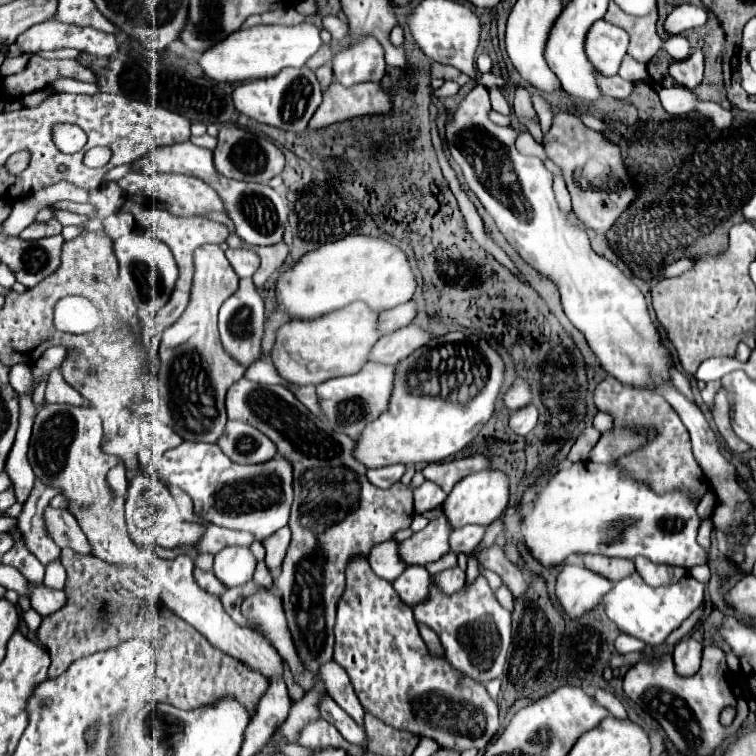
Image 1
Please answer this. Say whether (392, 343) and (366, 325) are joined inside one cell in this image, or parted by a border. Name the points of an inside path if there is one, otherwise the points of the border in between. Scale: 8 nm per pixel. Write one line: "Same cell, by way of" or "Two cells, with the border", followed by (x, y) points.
Two cells, with the border (367, 363), (370, 350), (373, 349), (374, 344), (381, 338), (381, 335)

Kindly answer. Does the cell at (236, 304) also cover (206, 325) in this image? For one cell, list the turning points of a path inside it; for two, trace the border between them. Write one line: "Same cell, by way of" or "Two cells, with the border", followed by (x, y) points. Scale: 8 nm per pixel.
Two cells, with the border (239, 279), (238, 290), (220, 308), (217, 325), (224, 350), (238, 364), (246, 368)

